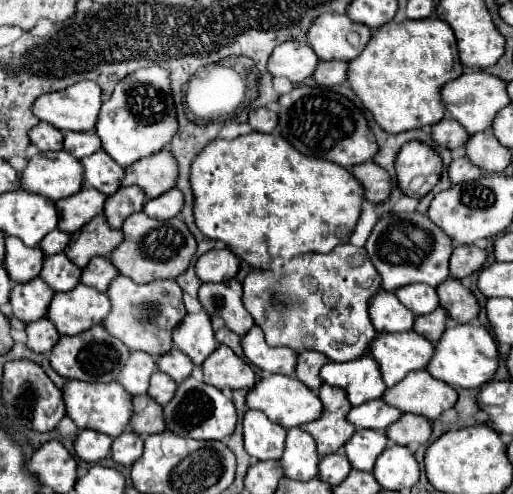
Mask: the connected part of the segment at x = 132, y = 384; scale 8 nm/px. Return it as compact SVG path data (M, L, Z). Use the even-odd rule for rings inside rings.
M132 352L128 362L124 364L124 370L120 372L120 378L116 378L132 396L140 396L148 392L150 376L156 372L156 358L152 358L146 352Z

